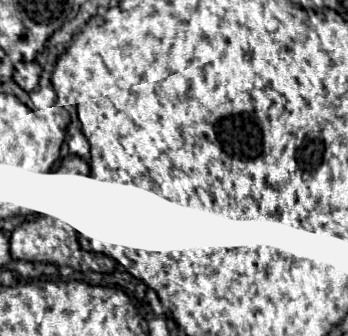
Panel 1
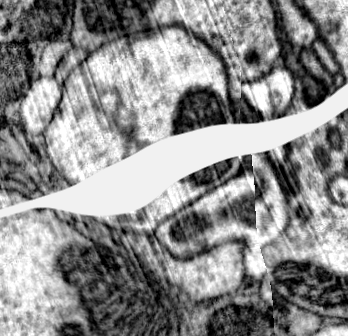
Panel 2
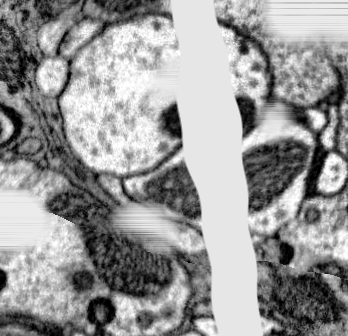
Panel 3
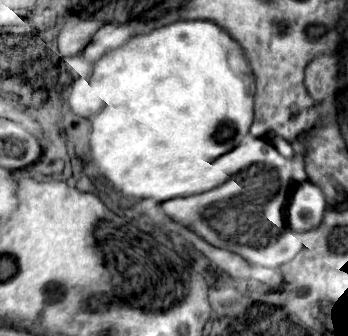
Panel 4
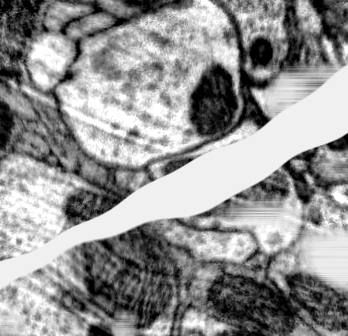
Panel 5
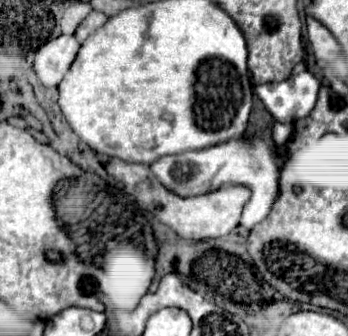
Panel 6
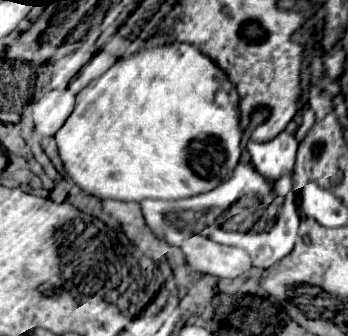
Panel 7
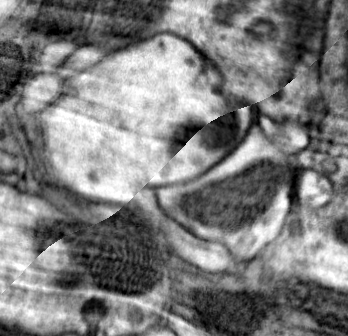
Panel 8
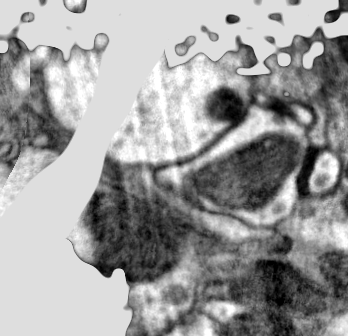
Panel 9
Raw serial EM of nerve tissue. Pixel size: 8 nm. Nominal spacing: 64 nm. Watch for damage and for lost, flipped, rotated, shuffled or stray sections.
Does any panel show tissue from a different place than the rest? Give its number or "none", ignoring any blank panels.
1

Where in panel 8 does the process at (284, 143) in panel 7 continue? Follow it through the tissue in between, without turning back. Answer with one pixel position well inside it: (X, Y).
(293, 138)

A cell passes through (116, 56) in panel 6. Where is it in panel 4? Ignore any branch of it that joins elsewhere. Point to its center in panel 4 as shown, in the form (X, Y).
(155, 114)

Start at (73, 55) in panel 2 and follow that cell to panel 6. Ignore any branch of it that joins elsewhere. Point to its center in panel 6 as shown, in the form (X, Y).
(89, 27)

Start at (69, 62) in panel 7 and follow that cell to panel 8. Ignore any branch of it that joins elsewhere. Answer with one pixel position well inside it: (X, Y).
(56, 53)

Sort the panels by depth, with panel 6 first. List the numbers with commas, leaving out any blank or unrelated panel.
6, 2, 5, 7, 8, 3, 9, 4

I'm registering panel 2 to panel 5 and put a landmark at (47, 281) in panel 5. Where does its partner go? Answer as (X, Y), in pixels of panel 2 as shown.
(48, 323)

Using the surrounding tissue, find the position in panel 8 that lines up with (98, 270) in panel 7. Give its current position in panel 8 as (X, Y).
(109, 247)

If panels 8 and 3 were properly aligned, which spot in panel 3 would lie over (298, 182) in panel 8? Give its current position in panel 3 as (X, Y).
(316, 166)

